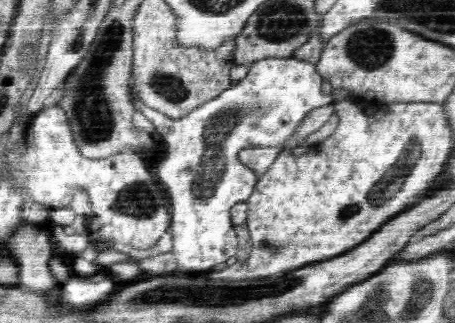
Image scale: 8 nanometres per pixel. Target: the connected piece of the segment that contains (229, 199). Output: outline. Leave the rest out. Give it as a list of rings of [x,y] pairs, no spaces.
[[[267,58],[251,63],[248,75],[232,84],[214,99],[206,100],[200,107],[194,108],[180,119],[168,118],[167,115],[144,105],[134,92],[132,83],[132,102],[136,111],[142,112],[168,145],[164,153],[166,159],[156,167],[156,177],[166,189],[167,201],[170,201],[170,227],[173,236],[173,249],[176,261],[182,269],[202,271],[212,269],[220,263],[232,259],[237,252],[238,238],[232,225],[230,210],[236,203],[247,201],[257,185],[256,175],[248,166],[242,165],[238,154],[250,147],[280,148],[296,133],[298,125],[312,111],[324,106],[332,106],[335,99],[331,94],[322,93],[322,76],[313,63],[294,58]]]

